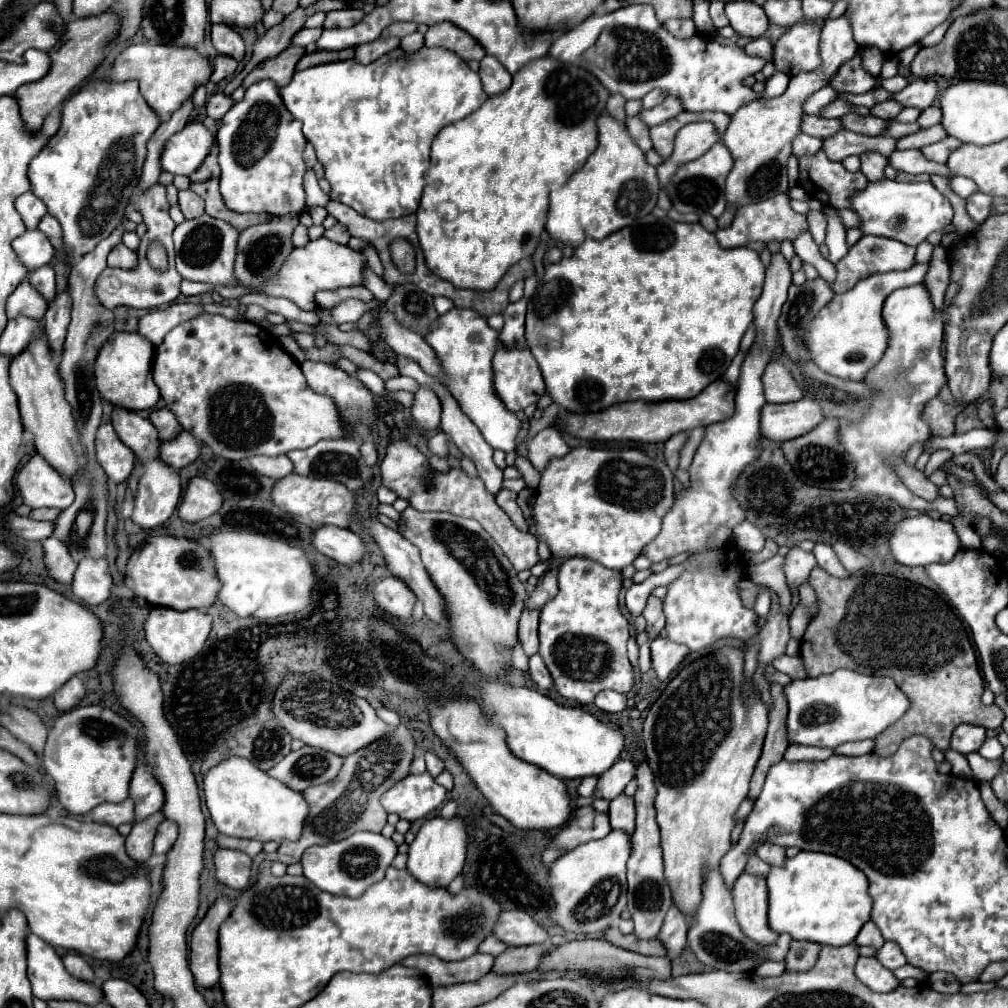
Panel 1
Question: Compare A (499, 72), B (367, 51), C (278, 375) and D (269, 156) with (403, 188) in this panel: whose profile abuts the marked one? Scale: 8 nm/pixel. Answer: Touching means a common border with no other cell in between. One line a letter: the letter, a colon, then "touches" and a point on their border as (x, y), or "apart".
A: touches (482, 84)
B: touches (376, 59)
C: apart
D: touches (292, 115)

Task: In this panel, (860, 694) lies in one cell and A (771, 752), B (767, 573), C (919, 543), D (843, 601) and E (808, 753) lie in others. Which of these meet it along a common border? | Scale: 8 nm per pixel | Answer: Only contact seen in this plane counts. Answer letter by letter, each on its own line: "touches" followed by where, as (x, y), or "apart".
A: touches (786, 715)
B: apart
C: apart
D: touches (900, 690)
E: touches (812, 745)

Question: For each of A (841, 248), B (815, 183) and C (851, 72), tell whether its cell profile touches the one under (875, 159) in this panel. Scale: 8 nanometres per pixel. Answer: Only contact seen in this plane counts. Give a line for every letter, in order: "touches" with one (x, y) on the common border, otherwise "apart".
A: apart
B: touches (864, 176)
C: apart

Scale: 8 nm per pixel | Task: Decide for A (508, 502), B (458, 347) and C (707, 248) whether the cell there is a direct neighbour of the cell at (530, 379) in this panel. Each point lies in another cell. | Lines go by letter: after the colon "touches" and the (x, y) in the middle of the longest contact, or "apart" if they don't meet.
A: apart
B: touches (492, 382)
C: touches (537, 365)

